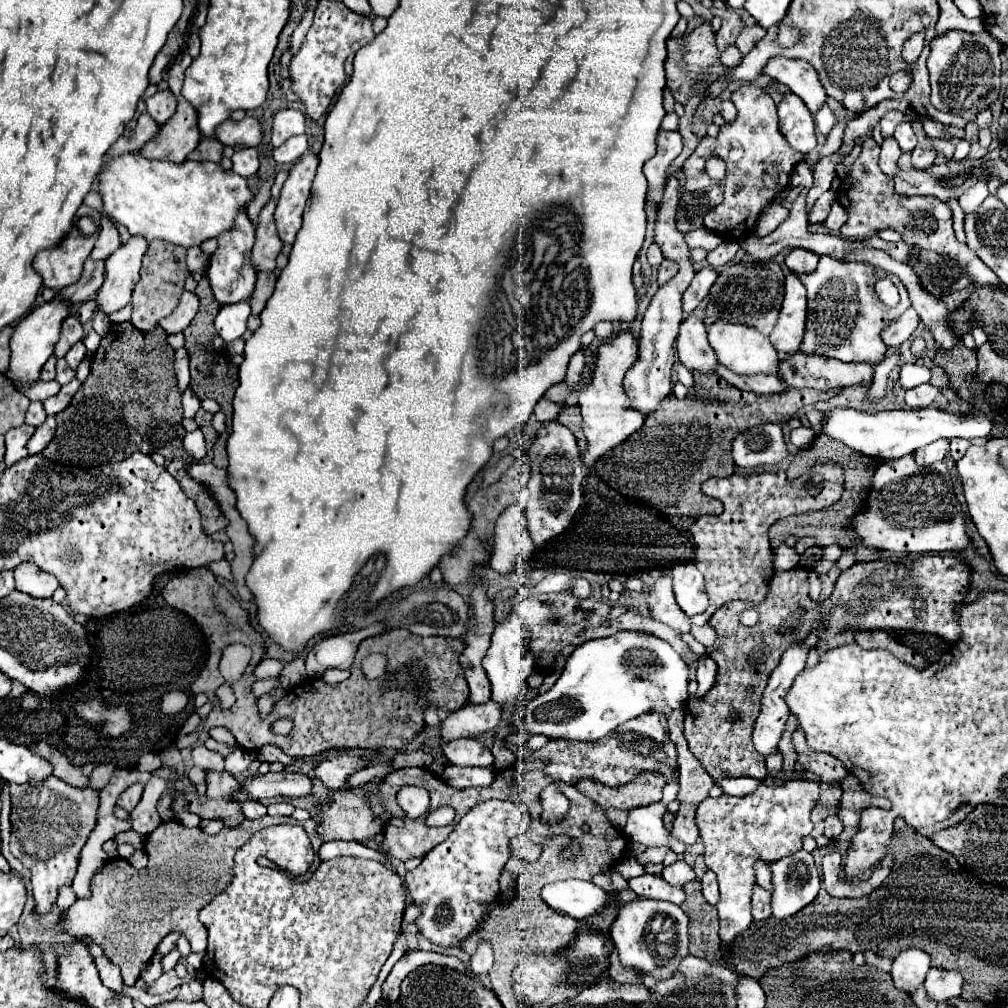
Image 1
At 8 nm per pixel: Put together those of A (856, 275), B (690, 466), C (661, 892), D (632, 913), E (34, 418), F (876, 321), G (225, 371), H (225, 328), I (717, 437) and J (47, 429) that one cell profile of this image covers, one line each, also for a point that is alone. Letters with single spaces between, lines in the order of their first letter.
A F
B I
C
D
E
G
H
J

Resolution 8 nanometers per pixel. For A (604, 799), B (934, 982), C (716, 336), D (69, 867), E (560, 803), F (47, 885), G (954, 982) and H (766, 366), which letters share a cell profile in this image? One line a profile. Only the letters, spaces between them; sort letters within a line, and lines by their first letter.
A
B G
C H
D F
E

